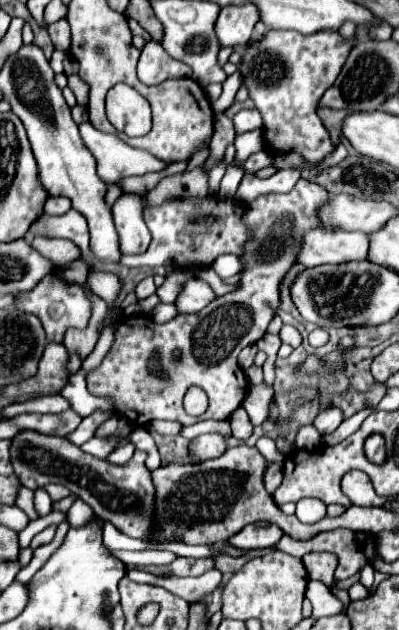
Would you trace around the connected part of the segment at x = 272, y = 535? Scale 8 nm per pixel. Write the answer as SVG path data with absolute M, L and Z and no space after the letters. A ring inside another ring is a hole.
M249 524L239 534L229 538L229 544L239 550L255 550L275 546L283 536L283 530L275 524Z

